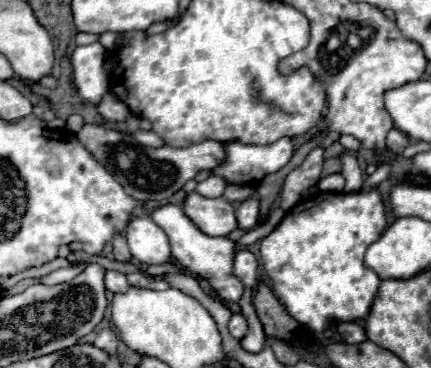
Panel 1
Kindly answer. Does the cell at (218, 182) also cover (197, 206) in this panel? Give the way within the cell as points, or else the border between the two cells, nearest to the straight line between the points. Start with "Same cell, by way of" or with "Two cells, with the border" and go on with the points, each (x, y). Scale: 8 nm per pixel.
Two cells, with the border (196, 190), (198, 193), (200, 193), (201, 196), (204, 197), (222, 197)

